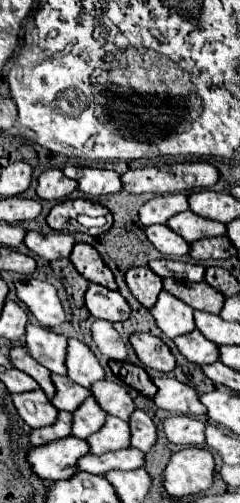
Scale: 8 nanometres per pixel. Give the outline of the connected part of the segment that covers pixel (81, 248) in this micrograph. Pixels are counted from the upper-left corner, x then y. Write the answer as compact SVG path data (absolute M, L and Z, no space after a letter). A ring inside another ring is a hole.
M77 242L77 246L73 248L69 260L73 262L73 266L77 268L77 272L87 278L93 284L101 284L109 290L117 290L113 272L105 266L105 262L99 258L99 252L89 246L89 244L81 244Z

